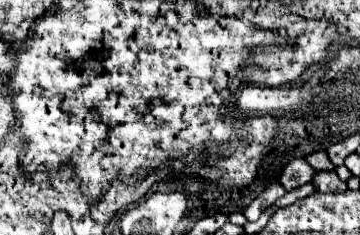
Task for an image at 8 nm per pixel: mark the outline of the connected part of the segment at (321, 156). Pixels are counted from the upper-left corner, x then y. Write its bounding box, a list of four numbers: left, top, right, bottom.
[306,150,336,172]

